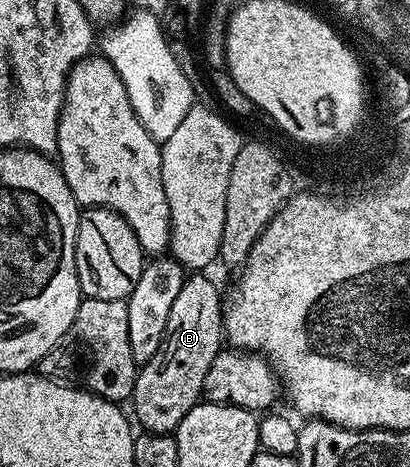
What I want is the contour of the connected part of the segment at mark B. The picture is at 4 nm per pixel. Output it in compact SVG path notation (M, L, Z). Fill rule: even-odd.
M193 272L188 275L179 288L179 296L171 303L171 312L167 316L167 328L163 340L159 344L159 352L151 356L137 371L135 388L131 405L132 417L137 417L136 425L142 431L151 434L173 434L177 426L191 412L191 408L202 401L203 379L207 376L215 356L223 349L223 294L217 291L217 286L204 273Z

